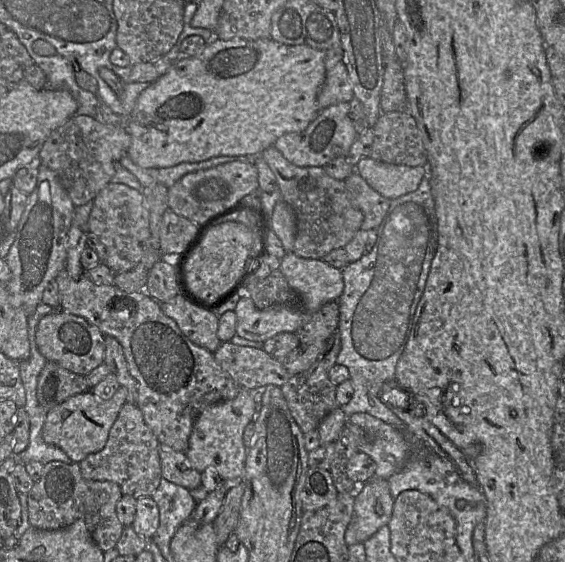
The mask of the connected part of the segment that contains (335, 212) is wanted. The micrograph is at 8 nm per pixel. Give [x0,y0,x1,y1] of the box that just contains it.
[260,146,363,259]

